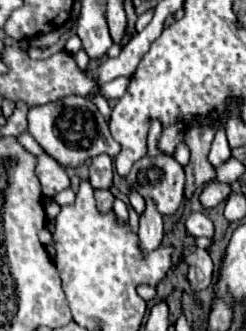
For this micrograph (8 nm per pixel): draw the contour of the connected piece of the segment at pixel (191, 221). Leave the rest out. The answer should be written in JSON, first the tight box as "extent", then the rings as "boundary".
{"extent":[186,212,214,238],"boundary":[[[192,212],[188,218],[186,218],[186,232],[192,234],[192,236],[206,236],[206,238],[212,238],[214,236],[214,224],[212,220],[202,214],[202,212]]]}

